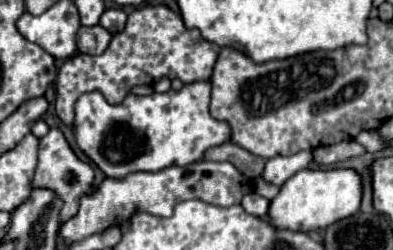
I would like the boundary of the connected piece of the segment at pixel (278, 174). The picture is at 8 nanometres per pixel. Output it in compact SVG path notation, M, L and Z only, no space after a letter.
M302 151L302 153L296 153L296 155L290 155L290 157L272 157L266 161L266 167L264 167L264 179L268 183L274 183L274 185L282 185L286 183L292 175L296 175L298 171L306 169L310 163L312 163L312 151Z

